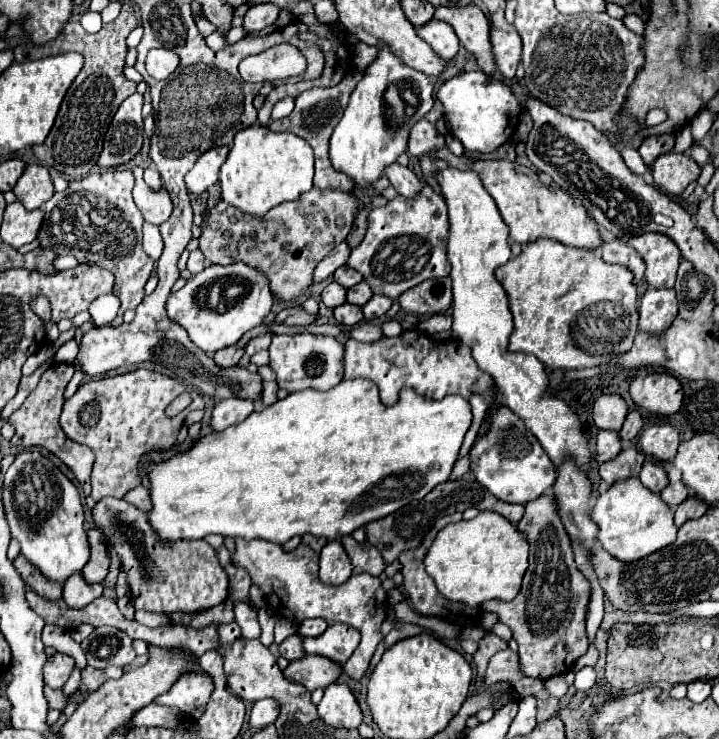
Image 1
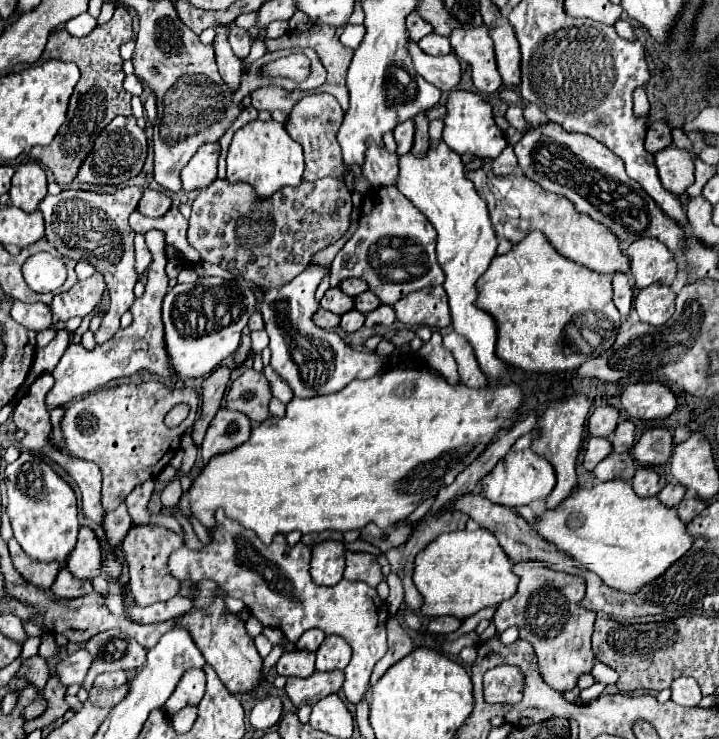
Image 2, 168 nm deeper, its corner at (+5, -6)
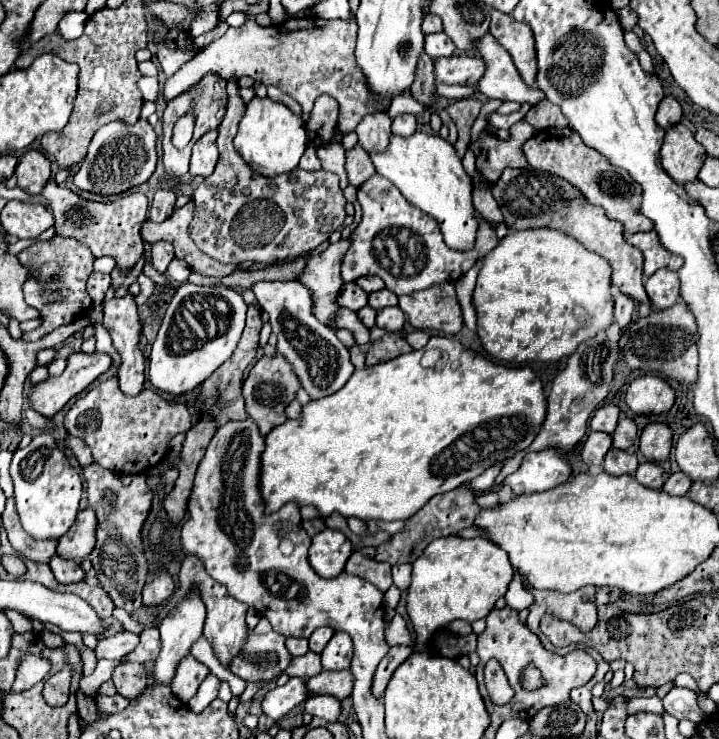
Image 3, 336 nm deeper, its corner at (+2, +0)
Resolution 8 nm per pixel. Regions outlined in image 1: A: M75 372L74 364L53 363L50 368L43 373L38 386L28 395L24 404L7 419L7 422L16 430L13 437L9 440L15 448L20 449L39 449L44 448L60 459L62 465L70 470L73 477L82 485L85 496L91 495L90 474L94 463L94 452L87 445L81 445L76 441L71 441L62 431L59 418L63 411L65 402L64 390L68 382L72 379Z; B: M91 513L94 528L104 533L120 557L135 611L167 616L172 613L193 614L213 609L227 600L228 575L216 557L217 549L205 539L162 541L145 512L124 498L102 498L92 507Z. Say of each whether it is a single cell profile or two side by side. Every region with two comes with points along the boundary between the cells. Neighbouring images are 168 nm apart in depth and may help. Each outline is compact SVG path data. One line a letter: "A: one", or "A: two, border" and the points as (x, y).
A: one
B: one

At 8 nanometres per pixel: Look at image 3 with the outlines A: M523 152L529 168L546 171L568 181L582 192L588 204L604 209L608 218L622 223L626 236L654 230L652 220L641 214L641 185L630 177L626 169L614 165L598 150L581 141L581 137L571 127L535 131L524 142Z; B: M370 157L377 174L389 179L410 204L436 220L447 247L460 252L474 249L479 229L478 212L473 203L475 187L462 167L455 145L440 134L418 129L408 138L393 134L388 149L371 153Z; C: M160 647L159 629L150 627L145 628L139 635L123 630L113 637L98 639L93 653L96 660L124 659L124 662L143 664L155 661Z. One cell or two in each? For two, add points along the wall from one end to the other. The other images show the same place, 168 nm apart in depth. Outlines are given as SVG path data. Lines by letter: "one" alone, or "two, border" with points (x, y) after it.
A: one
B: one
C: two, border (139, 635), (133, 649), (126, 652), (121, 658)

